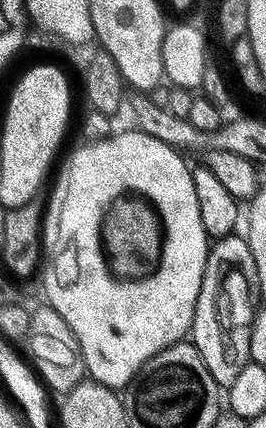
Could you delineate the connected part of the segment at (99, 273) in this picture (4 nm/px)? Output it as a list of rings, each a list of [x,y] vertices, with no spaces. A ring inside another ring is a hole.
[[[133,129],[125,133],[113,132],[108,138],[81,144],[81,147],[70,156],[69,167],[65,170],[65,191],[61,194],[61,207],[57,210],[57,239],[53,242],[53,255],[50,258],[48,255],[47,265],[44,267],[44,301],[52,310],[59,312],[59,316],[67,320],[71,332],[75,332],[77,343],[81,345],[81,355],[88,377],[92,381],[102,382],[104,386],[128,386],[144,362],[151,360],[151,356],[155,356],[171,343],[182,341],[189,333],[211,239],[203,228],[203,216],[199,216],[199,200],[195,200],[193,170],[180,156],[182,155],[176,149],[163,140],[157,140],[141,130]]]

